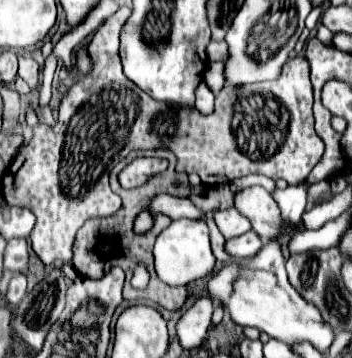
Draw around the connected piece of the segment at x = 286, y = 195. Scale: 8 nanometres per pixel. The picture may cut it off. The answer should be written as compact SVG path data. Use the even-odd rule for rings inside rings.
M299 182L297 186L287 186L285 190L275 190L273 198L281 208L281 216L285 222L293 222L299 224L301 222L301 214L305 212L307 206L307 192L309 192L311 184Z

